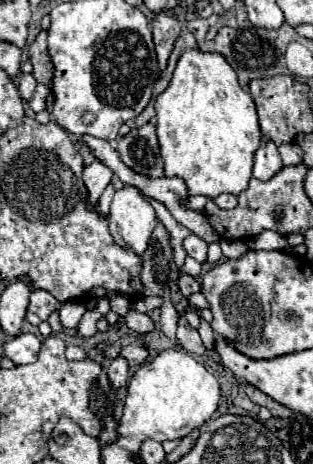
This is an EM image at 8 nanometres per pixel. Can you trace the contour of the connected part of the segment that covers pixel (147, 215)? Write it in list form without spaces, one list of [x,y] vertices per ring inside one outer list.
[[[123,186],[115,192],[109,212],[109,230],[119,246],[143,254],[155,224],[155,210],[139,188]]]

